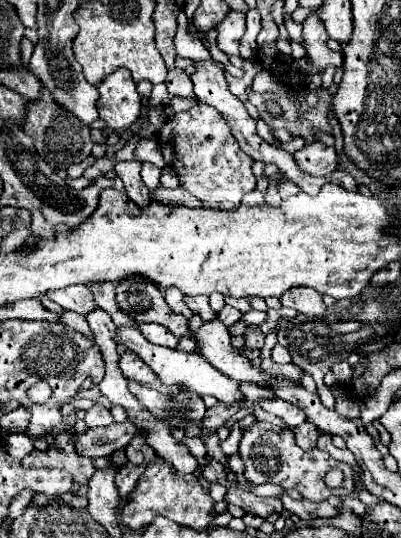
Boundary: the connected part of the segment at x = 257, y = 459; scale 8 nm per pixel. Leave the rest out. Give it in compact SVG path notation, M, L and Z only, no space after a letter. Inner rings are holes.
M256 421L252 427L248 427L242 435L240 441L240 453L246 465L244 477L254 483L254 485L262 485L262 483L274 483L280 485L282 489L298 489L302 493L304 499L308 501L326 501L330 495L350 495L354 491L354 473L352 467L346 463L336 461L334 457L324 455L314 455L314 453L306 453L302 451L296 441L294 441L294 433L290 429L280 429L276 425L270 423L260 423ZM332 469L340 469L344 471L344 481L338 489L330 489L324 483L324 475Z

